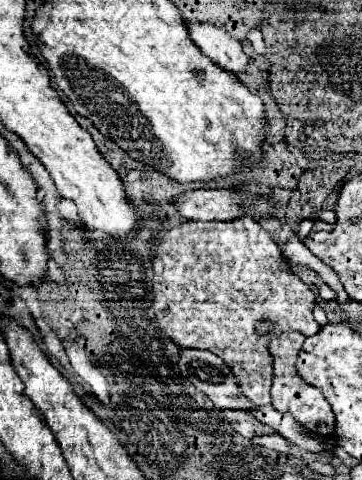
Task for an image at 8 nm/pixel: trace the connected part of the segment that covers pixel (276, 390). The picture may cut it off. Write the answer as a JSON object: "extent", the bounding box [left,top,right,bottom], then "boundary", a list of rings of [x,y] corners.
{"extent":[269,331,335,435],"boundary":[[[289,331],[289,333],[283,333],[275,339],[271,339],[269,349],[275,359],[275,363],[273,363],[275,379],[273,379],[273,387],[271,387],[271,405],[281,413],[291,413],[309,431],[315,431],[319,435],[333,435],[335,417],[333,417],[333,411],[327,403],[327,399],[321,395],[321,389],[313,387],[311,383],[307,385],[305,379],[301,379],[301,375],[295,369],[301,347],[303,347],[303,335],[297,331]]]}

